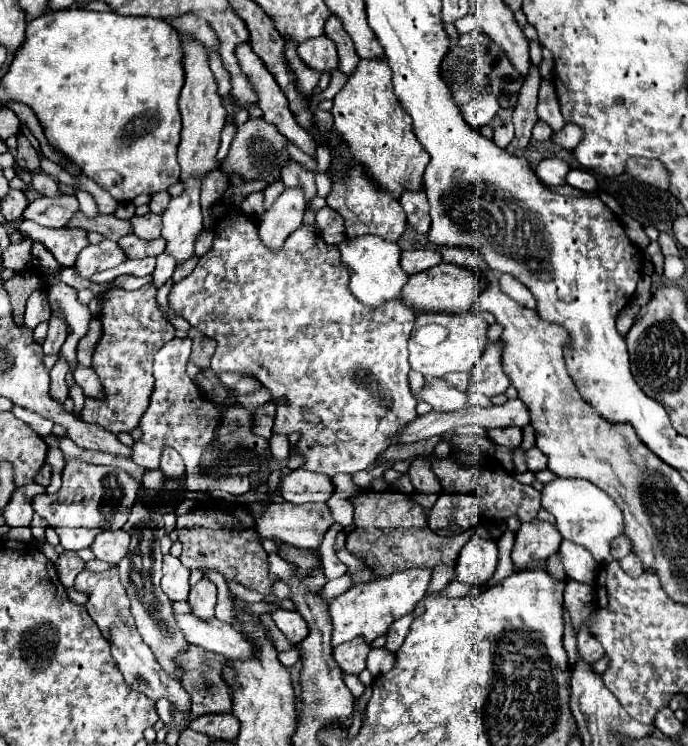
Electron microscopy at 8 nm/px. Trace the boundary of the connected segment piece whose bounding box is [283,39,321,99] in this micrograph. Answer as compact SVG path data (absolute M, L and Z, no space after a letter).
M285 41L285 53L287 59L291 59L291 71L295 71L295 79L299 79L299 91L303 91L303 95L307 95L307 99L313 97L315 87L319 85L319 71L311 71L311 67L305 67L305 63L299 59L297 55L297 47L291 47L291 43Z

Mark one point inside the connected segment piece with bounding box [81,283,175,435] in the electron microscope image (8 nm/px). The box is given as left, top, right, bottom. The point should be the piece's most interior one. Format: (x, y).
(134, 328)

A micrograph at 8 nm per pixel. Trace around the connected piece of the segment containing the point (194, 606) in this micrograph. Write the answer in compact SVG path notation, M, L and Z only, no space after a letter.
M201 579L195 587L191 587L191 593L189 593L189 607L191 607L191 615L195 615L197 619L211 619L215 617L215 599L217 595L217 587L213 581L209 579Z

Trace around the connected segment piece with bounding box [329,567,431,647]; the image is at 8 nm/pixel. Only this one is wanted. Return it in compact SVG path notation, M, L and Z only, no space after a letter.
M413 567L411 571L395 571L395 575L387 575L387 579L371 579L367 583L353 585L347 593L335 597L329 603L329 615L333 623L333 641L331 645L337 647L345 641L351 641L353 637L363 635L367 643L377 639L379 635L385 635L389 625L405 615L409 615L417 603L427 593L431 581L431 571L423 567Z

